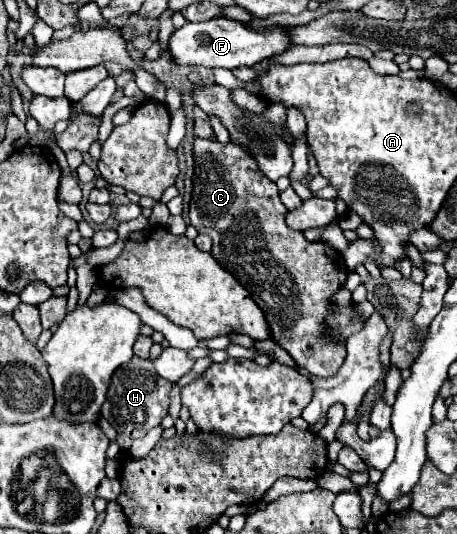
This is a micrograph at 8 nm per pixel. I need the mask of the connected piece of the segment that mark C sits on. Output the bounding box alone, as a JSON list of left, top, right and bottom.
[190,138,348,378]

